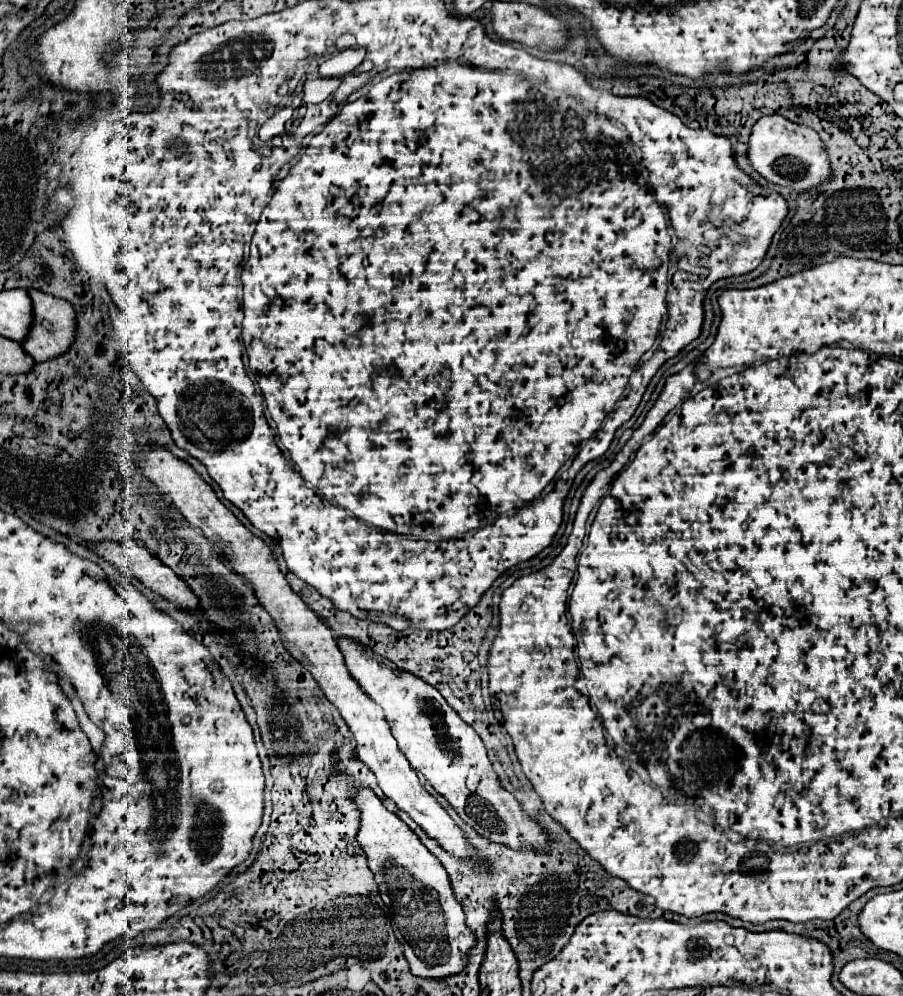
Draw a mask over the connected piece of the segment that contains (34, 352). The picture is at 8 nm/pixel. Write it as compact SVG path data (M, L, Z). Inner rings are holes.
M27 289L27 293L31 295L31 301L33 301L33 321L27 337L21 341L21 347L27 355L31 355L39 363L39 361L57 357L69 349L75 337L75 311L69 301L57 299L49 293L43 293L37 289Z

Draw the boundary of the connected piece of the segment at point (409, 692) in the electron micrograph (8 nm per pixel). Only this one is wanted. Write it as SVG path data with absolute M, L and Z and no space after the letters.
M337 637L345 667L385 713L391 735L399 743L399 751L411 767L425 775L433 789L445 797L457 815L471 825L479 835L495 843L505 843L513 849L535 847L543 849L547 835L543 829L523 815L517 799L499 785L497 773L491 767L481 737L469 727L443 699L443 695L417 675L393 667L389 659L379 657L371 647L361 647L347 637Z

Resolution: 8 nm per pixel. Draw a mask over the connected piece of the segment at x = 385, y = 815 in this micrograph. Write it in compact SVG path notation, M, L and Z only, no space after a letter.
M353 785L351 799L361 813L361 827L355 839L367 857L381 899L389 909L395 937L405 947L405 959L411 973L441 979L463 971L467 963L465 955L475 945L475 935L467 931L465 913L453 897L445 867L421 843L415 831L385 807L383 799L379 799L373 789Z

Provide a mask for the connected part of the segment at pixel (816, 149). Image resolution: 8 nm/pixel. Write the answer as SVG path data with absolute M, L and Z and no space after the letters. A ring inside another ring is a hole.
M781 115L761 117L753 125L747 159L761 177L765 177L771 183L795 189L797 193L817 187L823 179L829 177L829 171L831 171L819 135L813 129L797 125Z

